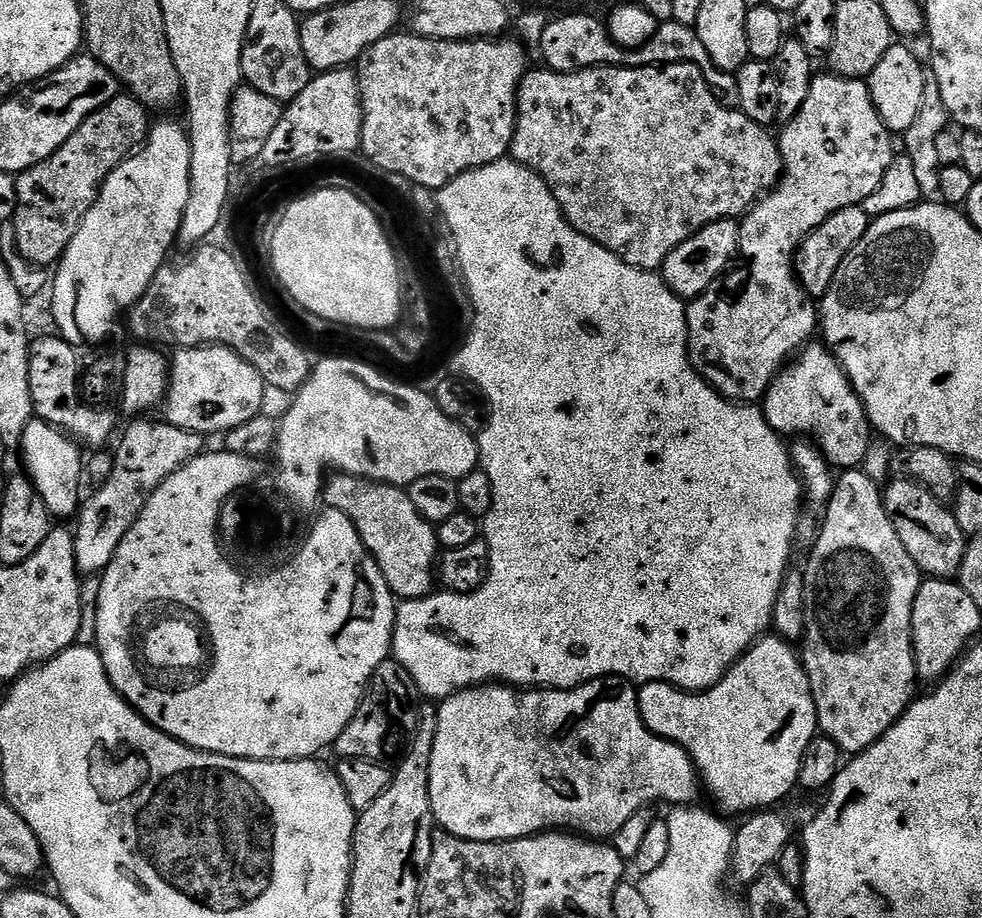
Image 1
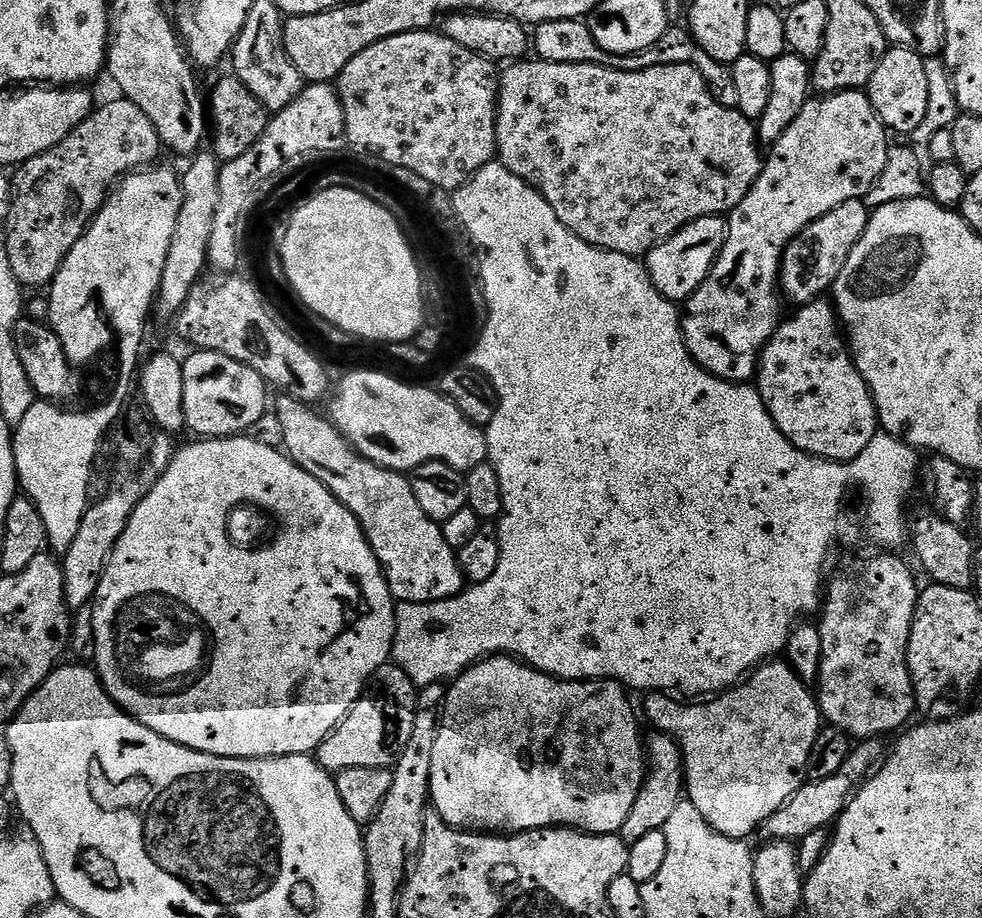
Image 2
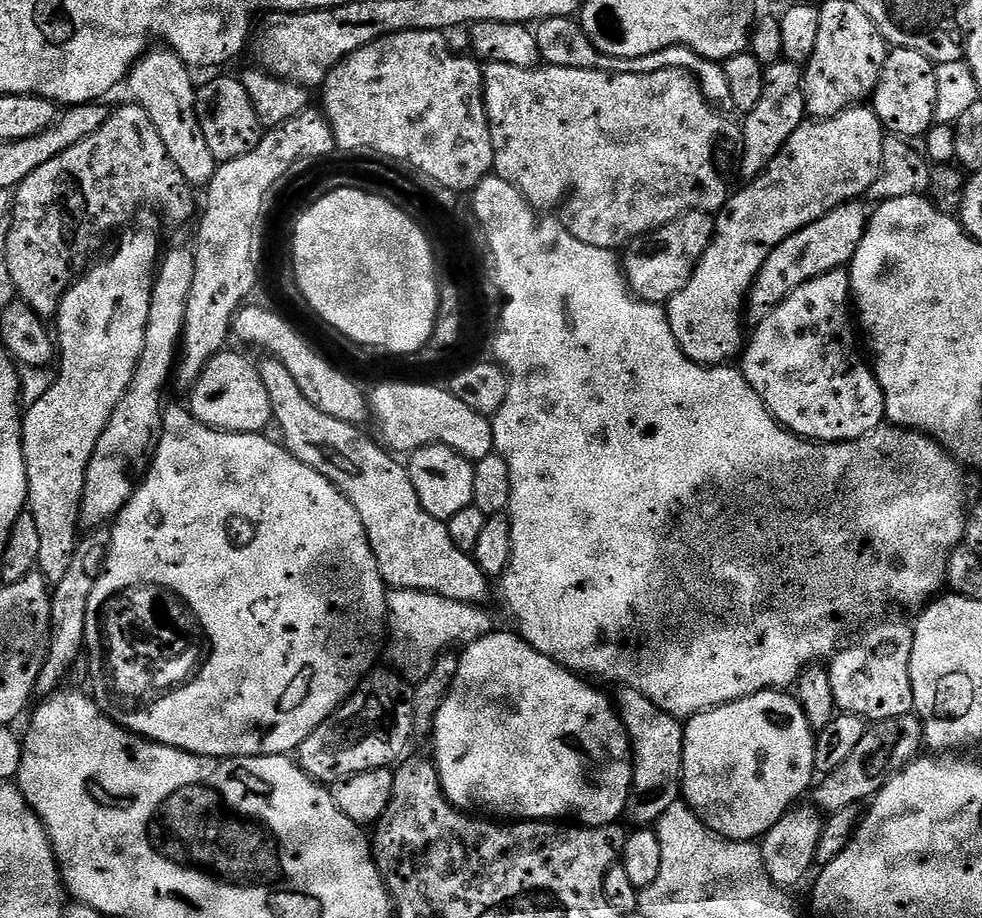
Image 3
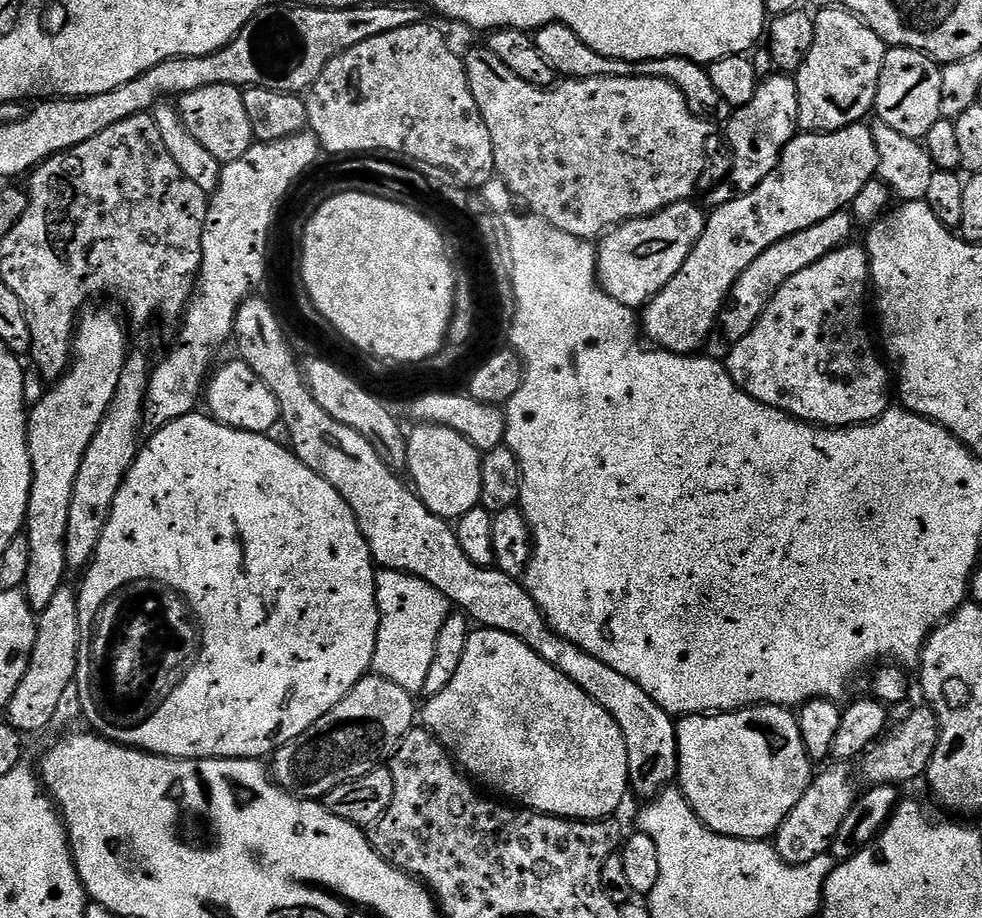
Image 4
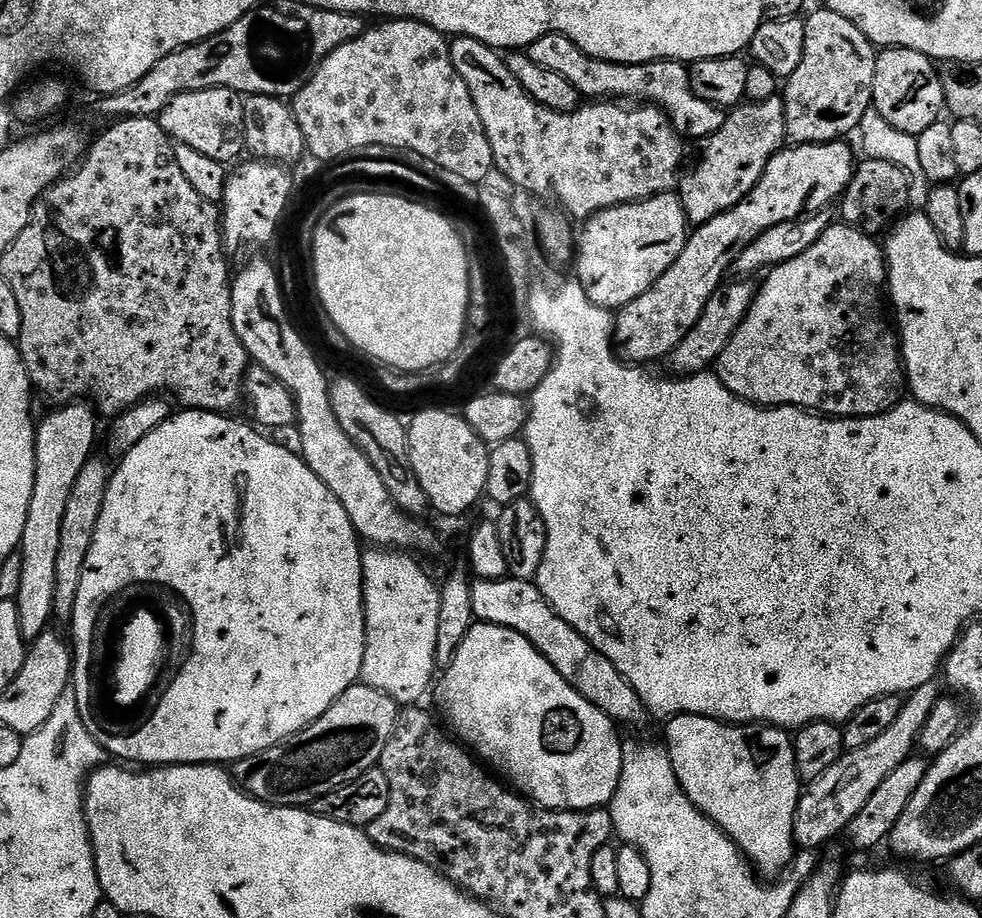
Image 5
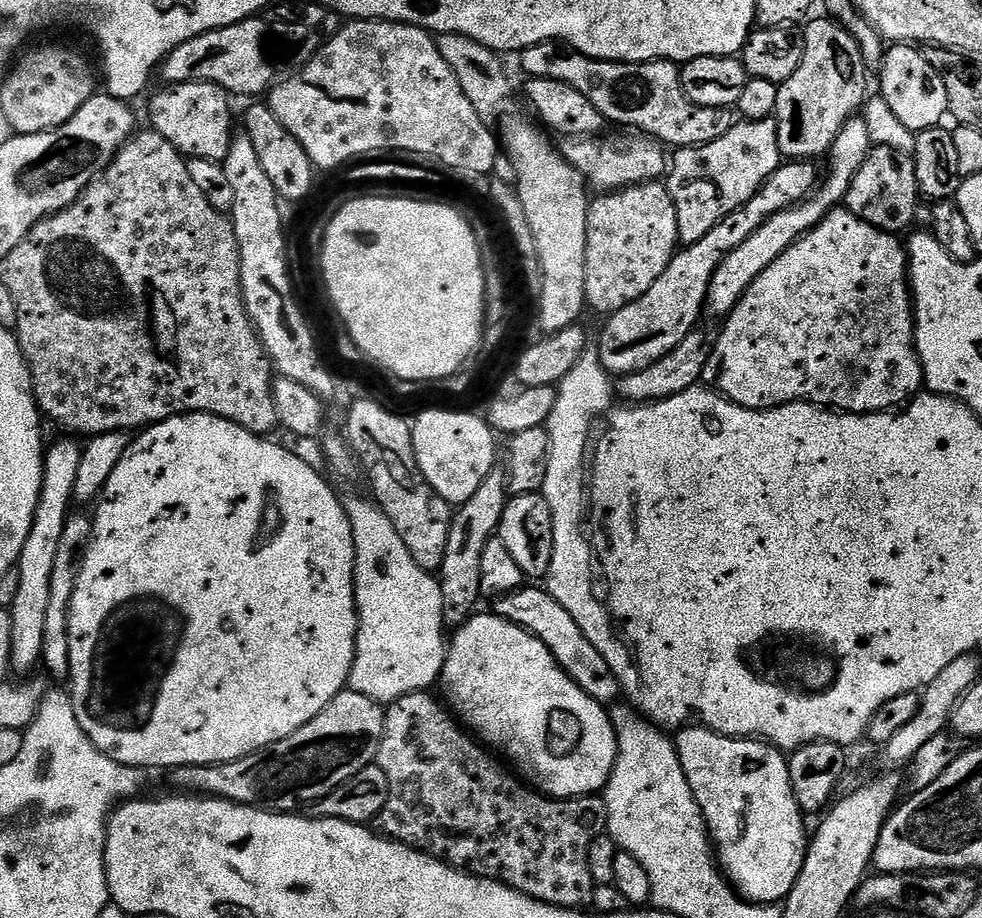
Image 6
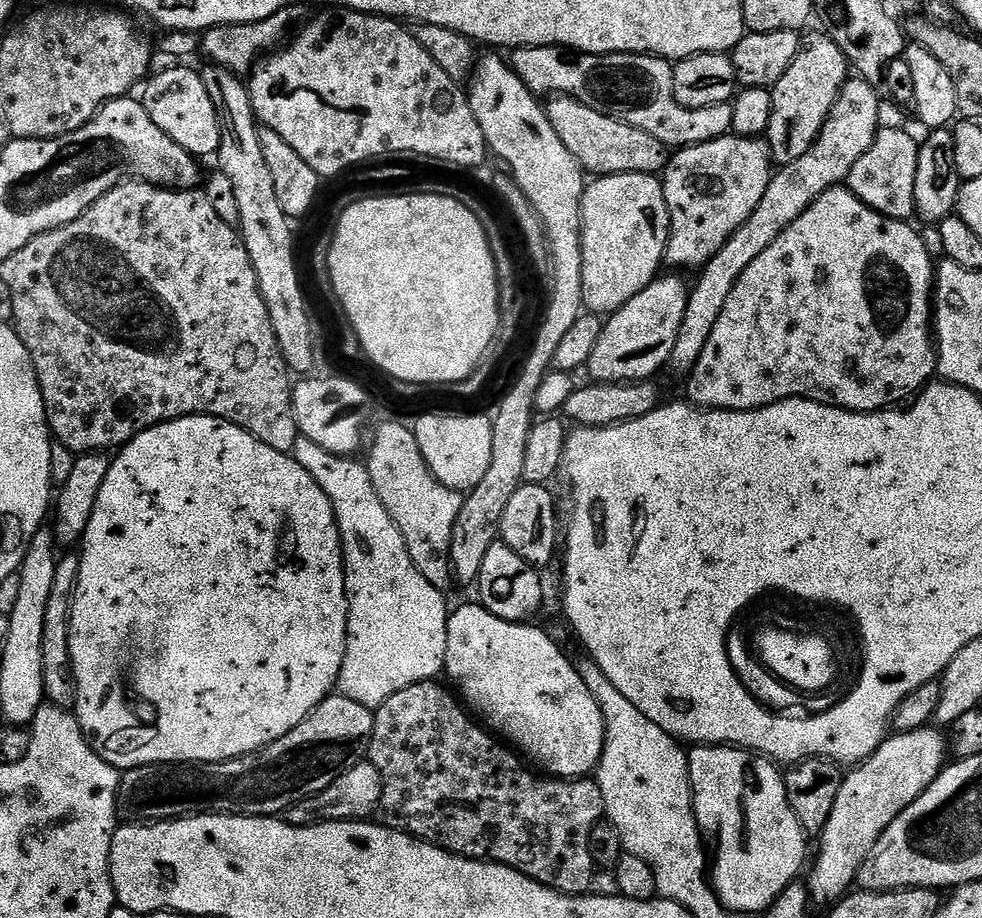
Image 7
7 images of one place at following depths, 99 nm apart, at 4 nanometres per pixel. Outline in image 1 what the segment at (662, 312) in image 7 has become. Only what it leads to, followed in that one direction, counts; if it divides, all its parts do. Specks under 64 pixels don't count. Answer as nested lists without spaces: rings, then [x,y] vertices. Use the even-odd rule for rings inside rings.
[[[831,74],[813,75],[812,85],[810,86],[810,94],[806,94],[806,102],[802,102],[802,110],[798,110],[798,114],[790,121],[783,125],[784,133],[779,133],[778,143],[780,146],[780,157],[784,163],[784,171],[780,177],[779,184],[775,189],[763,197],[739,221],[740,226],[740,251],[738,253],[738,263],[731,270],[724,273],[719,280],[715,280],[707,290],[698,297],[697,300],[691,301],[687,305],[688,310],[688,357],[692,359],[692,364],[696,371],[704,377],[707,384],[712,385],[720,395],[725,396],[727,400],[739,402],[742,404],[755,405],[757,402],[763,401],[764,394],[770,385],[776,380],[776,376],[780,373],[781,368],[789,363],[790,358],[795,357],[813,339],[812,336],[818,332],[818,304],[813,297],[809,296],[808,291],[802,287],[796,278],[796,251],[800,248],[800,243],[813,232],[815,228],[820,228],[822,222],[826,222],[826,218],[830,218],[834,214],[838,214],[838,210],[846,210],[863,205],[864,200],[874,195],[879,190],[883,176],[890,167],[894,155],[891,152],[890,140],[892,133],[888,131],[888,127],[882,122],[882,118],[878,118],[878,110],[872,101],[872,95],[864,80],[851,80],[845,76],[833,76]]]

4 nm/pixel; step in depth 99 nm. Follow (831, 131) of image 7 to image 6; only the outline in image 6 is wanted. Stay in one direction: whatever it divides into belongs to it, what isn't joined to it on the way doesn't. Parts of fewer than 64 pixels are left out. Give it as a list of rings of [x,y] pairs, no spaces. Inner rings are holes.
[[[863,118],[850,119],[846,122],[846,126],[842,126],[838,138],[834,138],[832,148],[826,154],[828,177],[825,180],[823,177],[819,187],[807,198],[792,205],[791,208],[786,208],[778,214],[774,214],[766,222],[762,222],[762,226],[758,226],[758,230],[754,230],[754,234],[750,234],[750,238],[746,238],[746,242],[742,242],[742,246],[734,246],[734,250],[730,250],[722,258],[722,262],[714,270],[714,276],[708,283],[707,315],[720,316],[719,318],[728,317],[742,298],[742,294],[746,294],[746,290],[752,285],[754,278],[758,278],[758,274],[762,274],[762,270],[766,270],[766,266],[770,266],[770,262],[774,262],[774,258],[786,254],[786,250],[791,244],[802,239],[818,222],[822,222],[822,218],[826,218],[826,214],[830,214],[844,204],[846,194],[854,182],[854,174],[858,174],[862,162],[868,157],[873,147]]]

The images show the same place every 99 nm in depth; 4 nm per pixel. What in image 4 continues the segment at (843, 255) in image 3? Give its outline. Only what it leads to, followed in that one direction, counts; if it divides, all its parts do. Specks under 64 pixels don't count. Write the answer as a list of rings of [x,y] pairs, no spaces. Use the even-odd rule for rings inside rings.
[[[841,210],[830,214],[830,218],[822,218],[822,222],[806,230],[798,230],[790,234],[785,240],[780,240],[774,246],[770,246],[770,250],[762,250],[762,254],[758,254],[758,258],[754,258],[754,262],[746,266],[738,282],[734,282],[728,301],[724,303],[724,308],[720,311],[718,331],[708,337],[707,359],[727,361],[729,348],[733,344],[742,342],[742,338],[746,338],[746,334],[754,330],[758,318],[762,318],[766,306],[770,306],[774,294],[778,294],[778,290],[782,290],[782,286],[790,282],[794,274],[806,270],[806,266],[814,266],[814,262],[818,262],[820,258],[826,258],[826,254],[849,243],[853,239],[852,228],[854,229],[854,221],[851,211]]]

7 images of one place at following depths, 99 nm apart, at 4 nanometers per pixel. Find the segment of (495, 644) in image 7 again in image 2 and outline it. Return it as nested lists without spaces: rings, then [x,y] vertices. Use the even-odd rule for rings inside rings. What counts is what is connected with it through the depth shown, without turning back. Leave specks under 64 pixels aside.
[[[490,656],[487,660],[481,660],[480,663],[472,665],[466,669],[461,676],[457,676],[451,681],[448,688],[448,696],[444,699],[442,715],[440,717],[440,729],[438,730],[438,742],[434,742],[434,758],[430,762],[430,797],[431,807],[438,813],[451,828],[462,828],[470,832],[479,832],[481,834],[515,834],[517,832],[534,832],[542,828],[575,828],[578,832],[589,832],[591,836],[611,836],[619,833],[622,822],[630,818],[630,806],[634,806],[634,800],[638,798],[638,790],[642,790],[644,785],[644,775],[648,772],[648,761],[646,759],[646,740],[642,735],[640,737],[640,724],[636,721],[636,712],[632,709],[632,704],[628,701],[629,693],[623,684],[616,680],[557,680],[554,676],[548,676],[545,672],[539,672],[536,668],[530,668],[523,660],[514,656]]]

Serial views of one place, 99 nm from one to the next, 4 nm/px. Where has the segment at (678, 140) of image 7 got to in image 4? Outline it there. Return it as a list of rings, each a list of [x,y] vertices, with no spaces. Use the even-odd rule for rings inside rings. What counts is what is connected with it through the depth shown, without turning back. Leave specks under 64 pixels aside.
[[[547,24],[545,28],[535,29],[534,39],[542,58],[546,58],[546,62],[550,62],[550,66],[561,77],[585,80],[599,76],[657,76],[670,82],[682,92],[690,110],[696,116],[710,118],[713,125],[720,124],[720,126],[727,125],[728,119],[732,117],[734,109],[726,103],[722,94],[718,94],[718,90],[714,90],[714,84],[708,78],[707,67],[703,64],[696,64],[681,56],[639,62],[606,58],[590,50],[590,46],[586,46],[586,42],[582,42],[582,38],[578,38],[578,34],[574,34],[574,30],[570,30],[564,24]]]

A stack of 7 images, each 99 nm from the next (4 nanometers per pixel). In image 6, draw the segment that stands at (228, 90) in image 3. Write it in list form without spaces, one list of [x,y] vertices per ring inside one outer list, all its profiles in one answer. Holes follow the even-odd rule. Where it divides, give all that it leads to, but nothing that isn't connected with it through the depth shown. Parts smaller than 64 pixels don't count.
[[[182,82],[181,84],[169,84],[161,87],[161,92],[156,92],[152,96],[152,101],[148,104],[148,116],[152,119],[151,131],[162,134],[170,146],[174,146],[180,155],[193,160],[194,158],[206,158],[215,164],[221,163],[230,154],[232,137],[232,104],[229,93],[217,84],[210,82]]]

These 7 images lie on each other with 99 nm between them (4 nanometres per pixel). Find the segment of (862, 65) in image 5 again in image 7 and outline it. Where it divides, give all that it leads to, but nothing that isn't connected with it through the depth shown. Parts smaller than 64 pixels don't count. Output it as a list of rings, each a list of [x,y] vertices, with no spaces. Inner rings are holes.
[[[818,30],[813,36],[805,35],[803,37],[798,54],[794,62],[790,62],[790,70],[782,74],[782,78],[770,90],[774,98],[774,111],[770,114],[770,126],[766,133],[768,148],[772,151],[773,161],[777,165],[783,166],[802,158],[810,146],[820,137],[822,126],[834,110],[834,102],[838,94],[844,89],[844,84],[850,78],[850,65],[846,54],[839,49],[839,46],[823,31]]]

